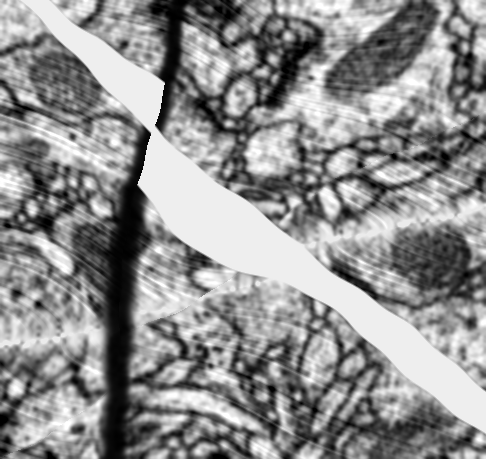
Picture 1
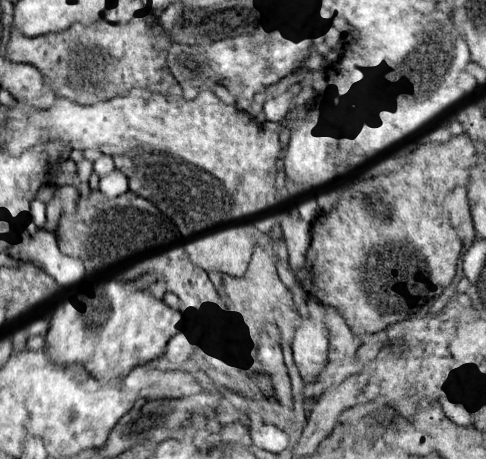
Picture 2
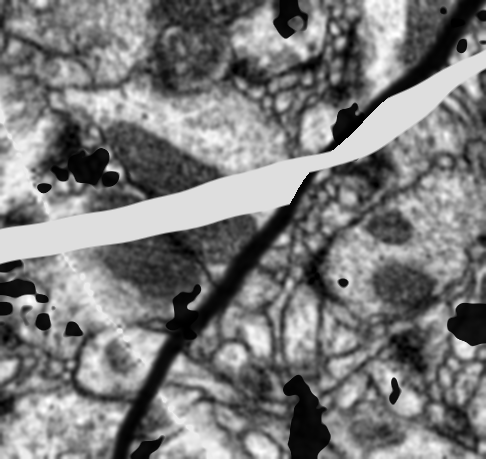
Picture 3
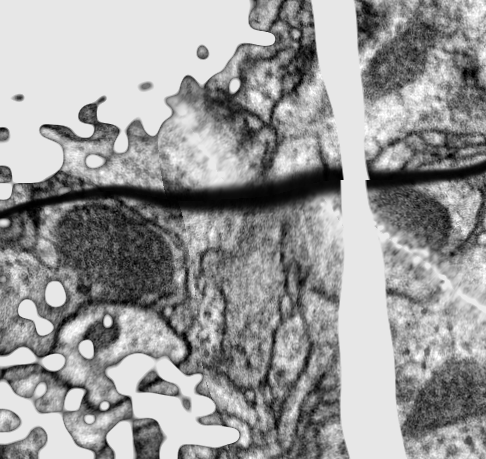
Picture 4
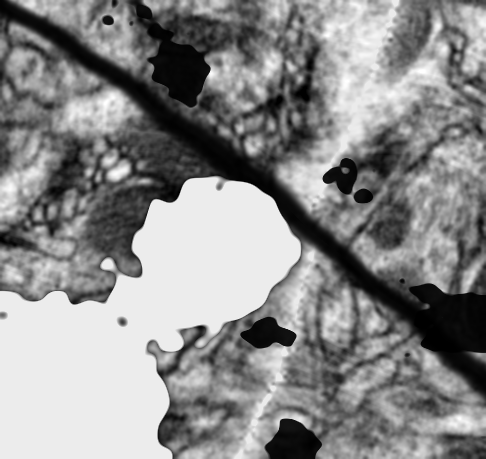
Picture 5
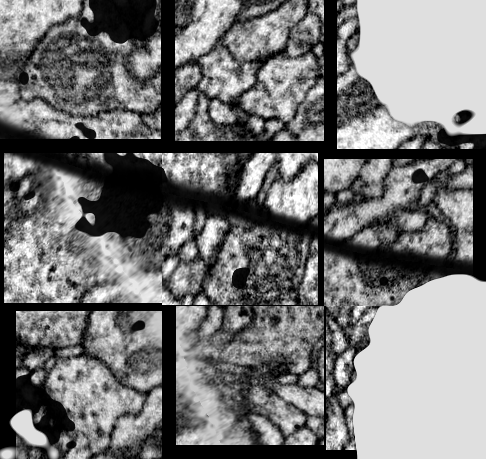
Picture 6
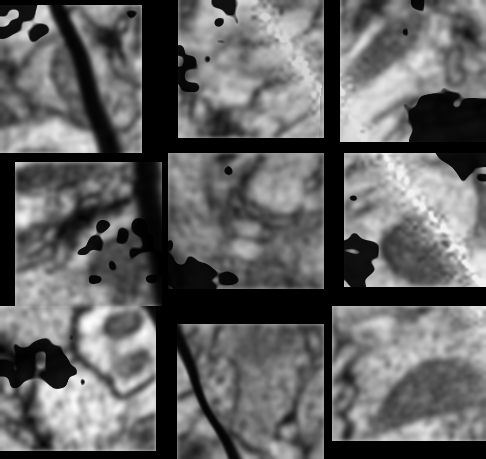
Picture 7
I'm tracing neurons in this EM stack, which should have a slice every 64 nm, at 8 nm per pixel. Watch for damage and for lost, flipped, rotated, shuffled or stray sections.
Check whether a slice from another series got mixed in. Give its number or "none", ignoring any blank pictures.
none

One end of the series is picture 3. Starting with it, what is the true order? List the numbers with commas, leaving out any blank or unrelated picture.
3, 5, 2, 1, 4, 7, 6

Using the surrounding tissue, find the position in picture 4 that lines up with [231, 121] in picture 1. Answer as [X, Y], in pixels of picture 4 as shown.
[258, 120]

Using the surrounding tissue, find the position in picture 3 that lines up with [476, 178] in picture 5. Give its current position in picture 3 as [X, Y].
[470, 209]

